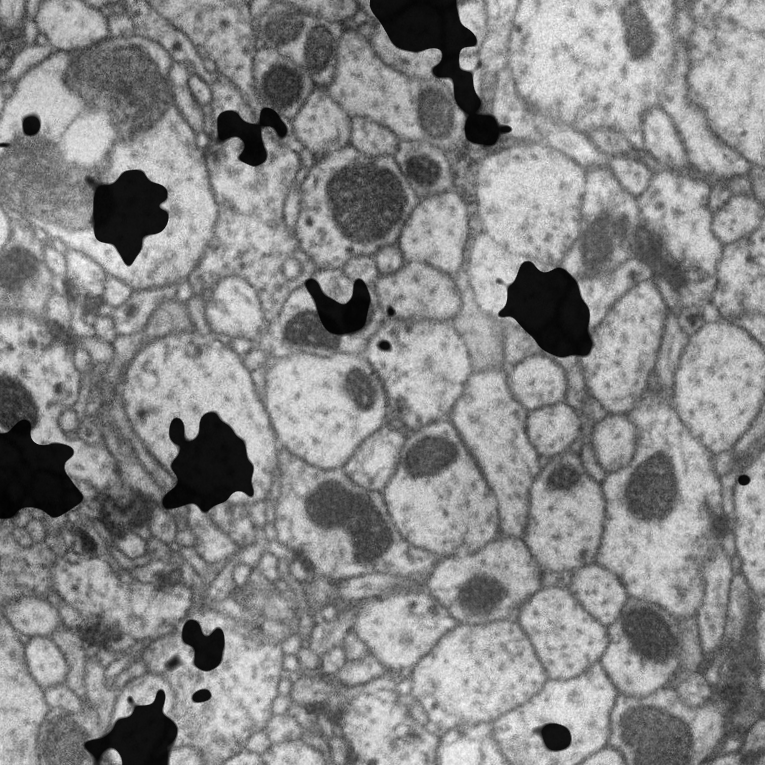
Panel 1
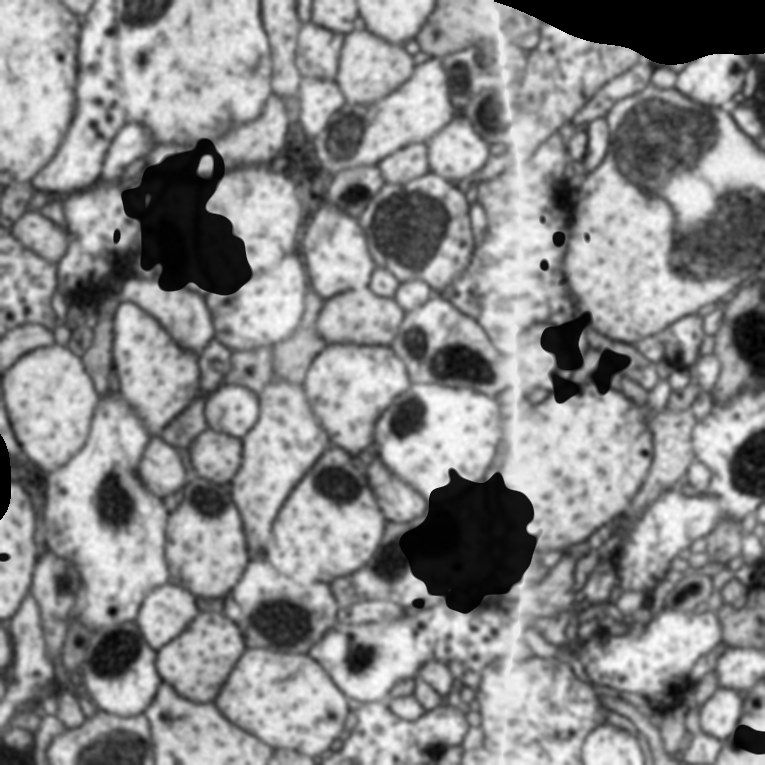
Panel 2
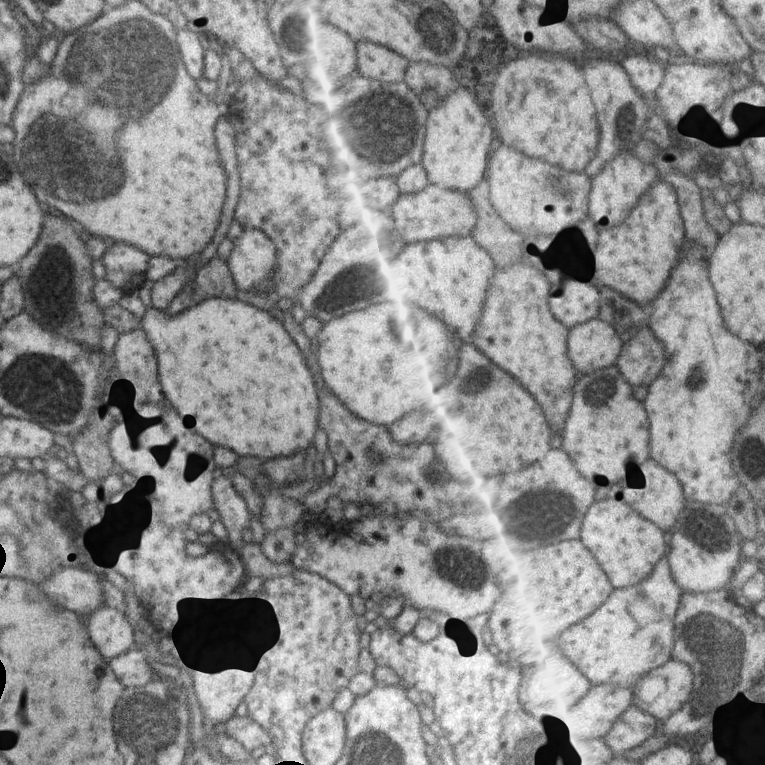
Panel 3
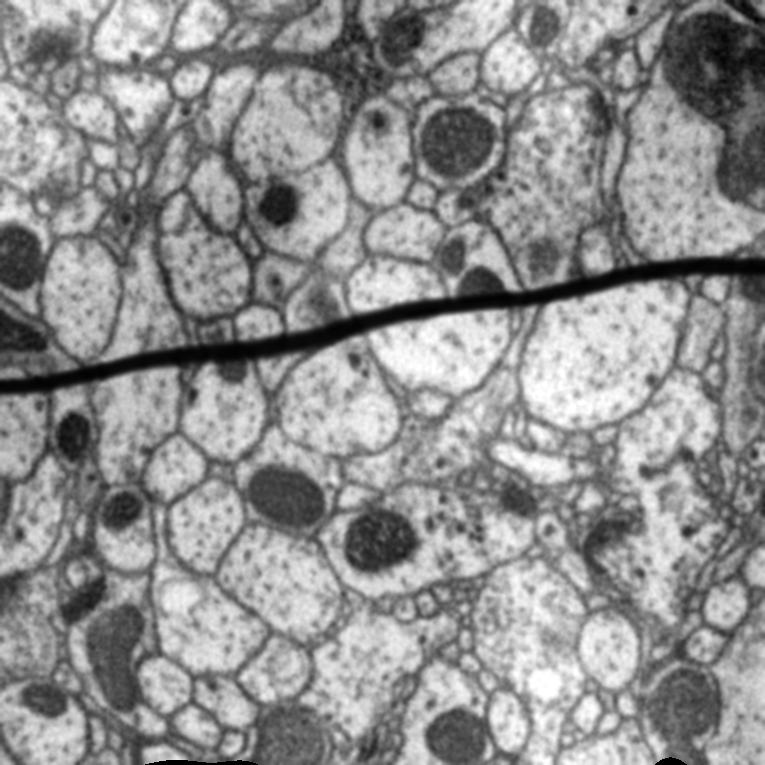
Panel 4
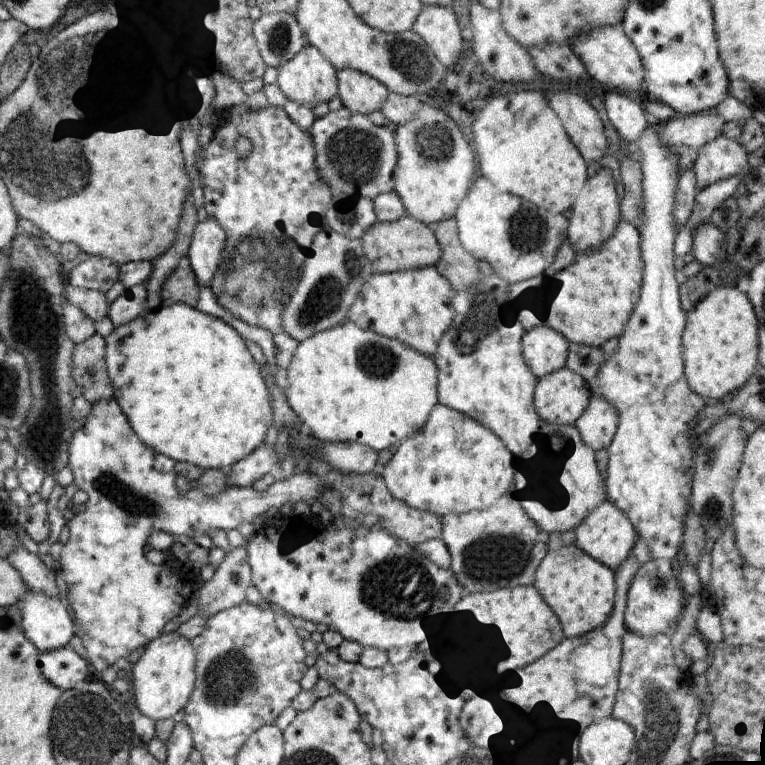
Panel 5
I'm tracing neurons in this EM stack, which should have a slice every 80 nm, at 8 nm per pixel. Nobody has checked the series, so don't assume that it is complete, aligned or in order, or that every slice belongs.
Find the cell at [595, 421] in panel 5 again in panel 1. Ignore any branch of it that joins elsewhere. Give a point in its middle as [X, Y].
[615, 437]

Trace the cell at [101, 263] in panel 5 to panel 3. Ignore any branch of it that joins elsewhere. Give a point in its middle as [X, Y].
[127, 268]

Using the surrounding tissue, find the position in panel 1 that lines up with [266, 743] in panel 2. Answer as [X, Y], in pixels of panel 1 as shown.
[495, 715]

